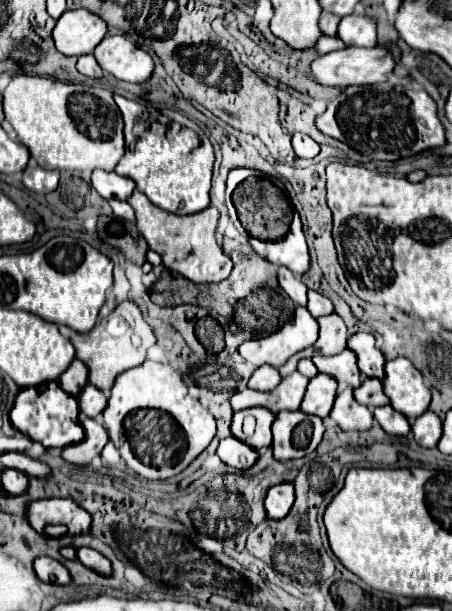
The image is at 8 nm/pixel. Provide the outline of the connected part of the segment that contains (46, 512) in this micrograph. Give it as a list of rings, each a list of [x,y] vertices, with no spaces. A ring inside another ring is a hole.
[[[36,499],[26,505],[26,519],[34,531],[42,533],[48,523],[62,523],[68,527],[70,535],[88,533],[90,515],[78,507],[72,499]]]

